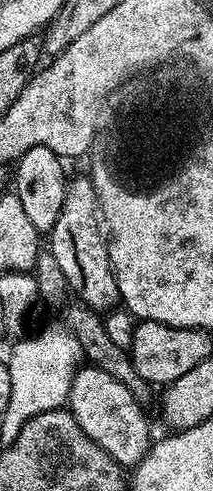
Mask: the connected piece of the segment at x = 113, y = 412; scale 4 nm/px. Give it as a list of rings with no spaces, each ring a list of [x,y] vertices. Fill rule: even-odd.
[[[78,366],[69,383],[67,409],[79,421],[79,429],[108,453],[122,468],[132,469],[149,452],[149,419],[137,404],[138,396],[102,367]]]

